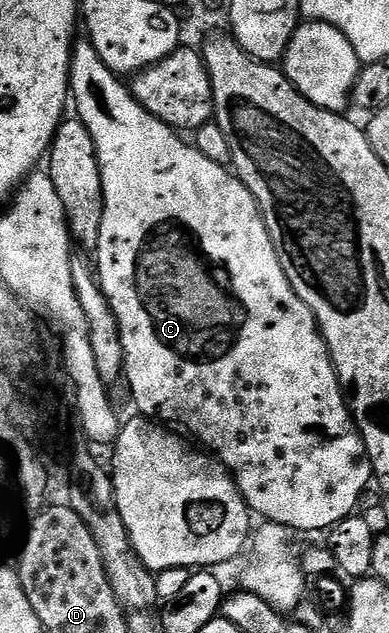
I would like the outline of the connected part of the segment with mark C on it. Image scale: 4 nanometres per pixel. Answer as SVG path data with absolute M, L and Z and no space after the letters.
M79 40L74 43L71 52L69 98L73 103L73 110L75 106L74 113L85 124L85 128L89 128L89 136L93 136L93 144L97 148L103 189L97 277L99 287L111 305L111 311L119 325L123 372L125 382L131 385L131 398L139 409L136 411L144 418L158 420L168 427L178 428L184 435L194 439L200 447L214 452L223 463L223 467L235 479L241 496L247 501L247 507L258 517L260 514L260 519L286 526L291 532L330 531L331 527L336 526L341 520L356 513L358 506L355 505L362 500L367 485L372 485L373 482L371 461L363 437L355 427L355 419L351 417L349 403L339 385L339 377L335 375L335 365L331 362L331 354L327 351L327 344L319 332L319 323L316 322L313 312L299 299L297 292L293 292L277 260L273 240L265 228L265 220L261 216L259 205L255 203L255 197L228 167L209 160L209 156L202 154L198 146L188 139L187 143L182 133L176 132L160 118L149 113L135 99L128 83L120 75L114 74L105 64L105 60L101 60L101 56L97 56L90 41Z

